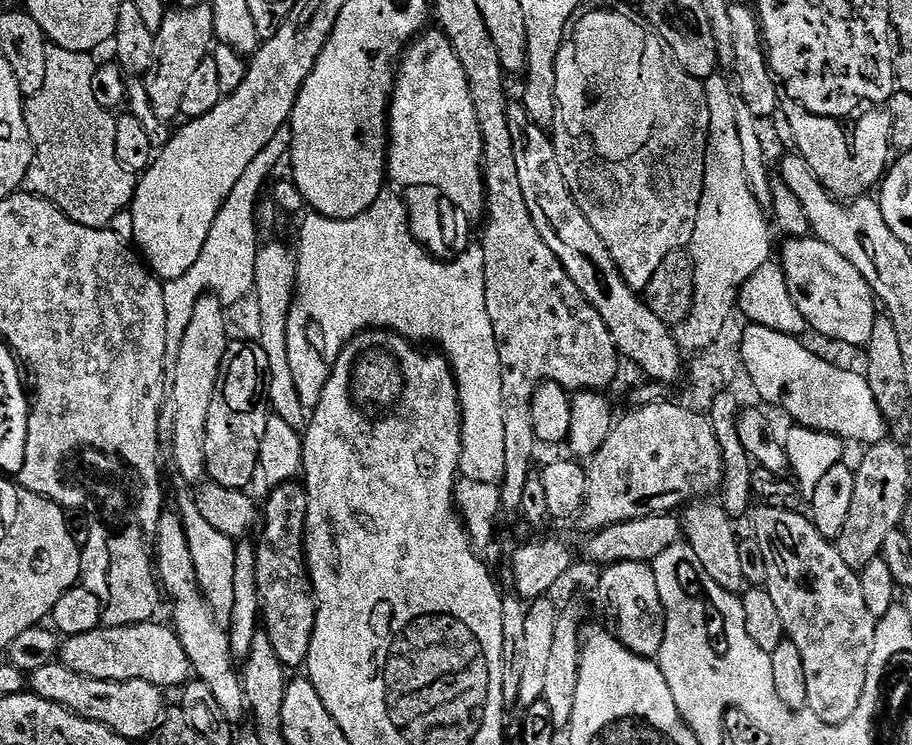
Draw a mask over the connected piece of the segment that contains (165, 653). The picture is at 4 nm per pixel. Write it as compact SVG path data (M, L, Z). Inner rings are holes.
M167 623L135 624L121 628L99 627L90 634L74 634L61 643L59 663L65 664L74 674L99 680L141 680L150 682L156 688L179 689L189 683L193 675L190 658L182 650L182 642Z

